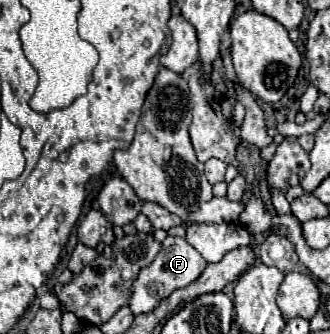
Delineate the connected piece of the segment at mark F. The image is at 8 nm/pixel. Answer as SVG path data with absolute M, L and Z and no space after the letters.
M168 235L162 241L162 251L156 255L156 259L138 273L138 279L132 285L132 295L130 295L128 307L132 309L134 315L150 313L172 291L182 289L182 287L190 285L192 281L196 281L200 277L200 273L204 271L204 267L206 267L206 261L202 259L202 255L186 239Z

